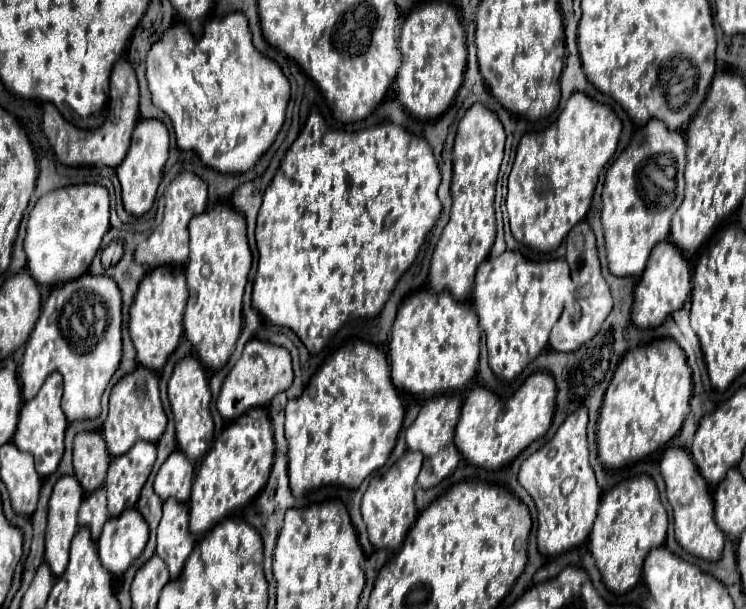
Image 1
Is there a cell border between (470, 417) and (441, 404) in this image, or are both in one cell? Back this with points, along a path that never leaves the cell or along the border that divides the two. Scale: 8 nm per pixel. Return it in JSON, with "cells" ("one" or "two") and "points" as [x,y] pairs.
{"cells":"two","points":[[463,402],[453,438],[463,460]]}

